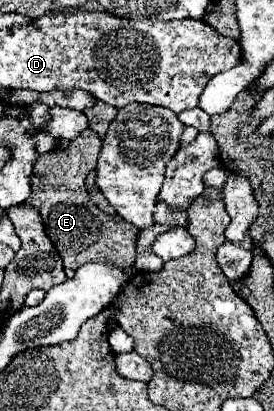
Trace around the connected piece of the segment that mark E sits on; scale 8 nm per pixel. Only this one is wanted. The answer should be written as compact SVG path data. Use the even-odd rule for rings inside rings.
M85 129L81 131L81 135L69 141L67 151L53 149L49 153L43 153L31 177L31 195L25 201L39 211L45 233L51 237L53 247L63 259L67 277L73 277L75 269L89 261L111 263L117 267L127 267L135 261L135 243L139 233L137 227L133 227L119 215L103 213L93 201L89 201L85 177L97 167L99 147L101 137L95 131Z

